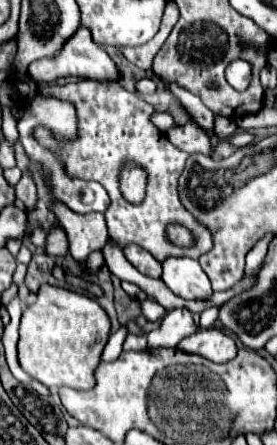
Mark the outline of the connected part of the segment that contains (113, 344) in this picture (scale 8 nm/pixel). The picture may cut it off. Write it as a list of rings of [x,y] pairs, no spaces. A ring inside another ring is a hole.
[[[121,327],[117,333],[113,333],[109,337],[109,341],[107,341],[107,345],[105,345],[103,353],[101,353],[101,361],[115,361],[115,357],[119,357],[119,353],[123,351],[121,345],[123,345],[125,335],[127,335],[127,329]]]

